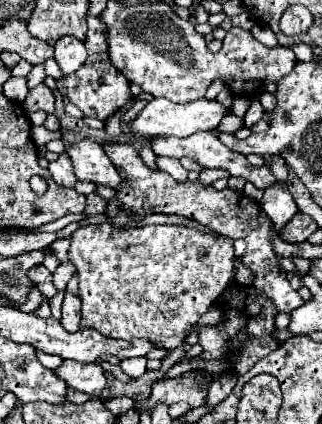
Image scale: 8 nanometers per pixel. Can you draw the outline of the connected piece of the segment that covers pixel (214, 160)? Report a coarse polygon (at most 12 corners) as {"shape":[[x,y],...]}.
{"shape":[[217,132],[151,138],[157,156],[195,158],[265,190],[277,180],[267,166],[219,144]]}

